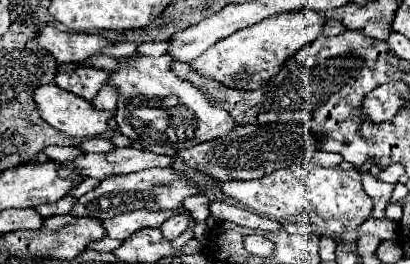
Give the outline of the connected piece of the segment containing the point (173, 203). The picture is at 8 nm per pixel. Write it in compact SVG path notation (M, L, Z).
M158 167L156 169L144 169L144 171L138 171L138 173L114 175L114 177L104 179L96 189L88 191L86 195L82 195L76 201L70 215L74 215L74 217L94 217L94 219L106 221L110 217L116 217L120 213L134 211L134 209L148 209L148 211L176 209L176 207L182 207L184 197L196 195L196 193L200 193L200 189L172 169L158 169Z

